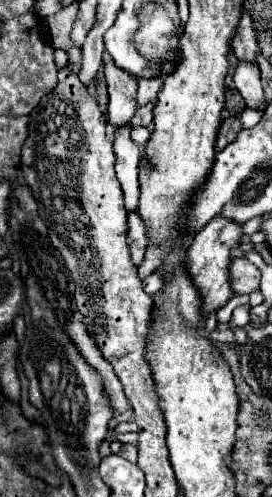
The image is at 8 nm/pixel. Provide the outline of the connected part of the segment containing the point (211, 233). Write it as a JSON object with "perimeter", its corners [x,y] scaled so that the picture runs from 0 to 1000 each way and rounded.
{"perimeter":[[[790,435],[746,463],[732,463],[688,503],[688,547],[702,551],[717,575],[739,584],[746,596],[746,628],[798,624],[827,616],[827,608],[857,596],[849,567],[842,567],[842,535],[849,535],[849,499],[886,495],[893,451],[864,443],[835,443],[827,435]]]}

